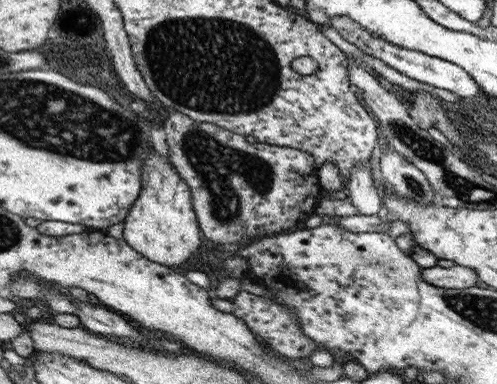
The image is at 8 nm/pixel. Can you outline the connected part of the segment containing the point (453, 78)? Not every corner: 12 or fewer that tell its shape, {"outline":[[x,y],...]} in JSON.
{"outline":[[332,16],[346,41],[413,80],[461,98],[481,94],[457,64],[373,37]]}

